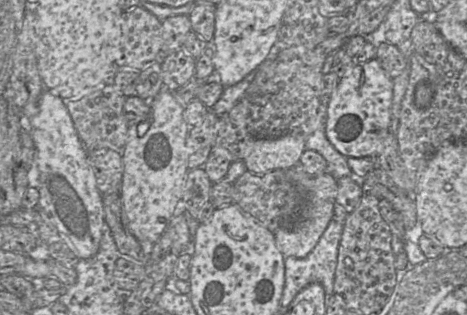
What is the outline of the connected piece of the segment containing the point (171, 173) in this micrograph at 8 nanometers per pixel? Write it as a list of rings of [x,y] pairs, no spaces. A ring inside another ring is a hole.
[[[164,85],[149,102],[151,111],[147,120],[129,126],[127,142],[122,155],[123,176],[120,195],[130,232],[138,241],[156,243],[173,217],[178,202],[183,198],[183,190],[188,169],[187,136],[190,126],[183,118],[184,106],[175,98],[175,93]]]

